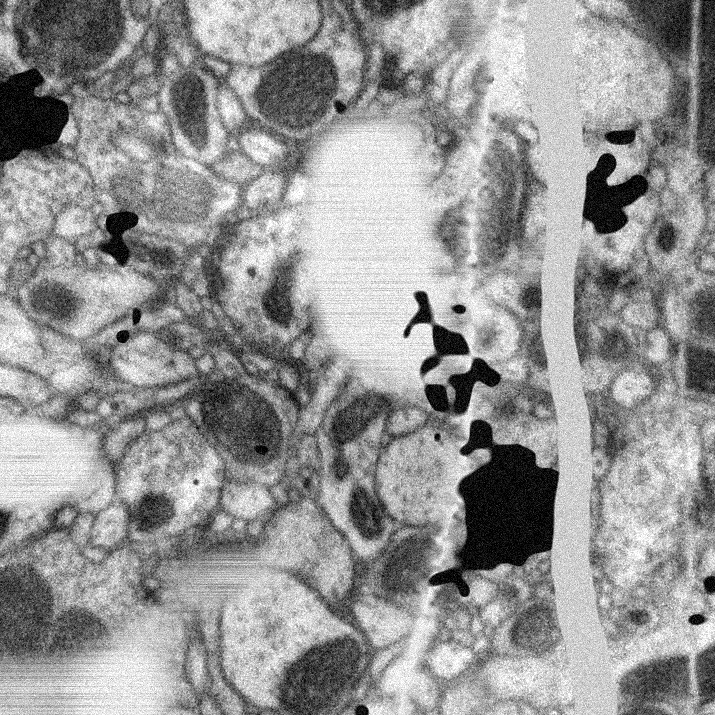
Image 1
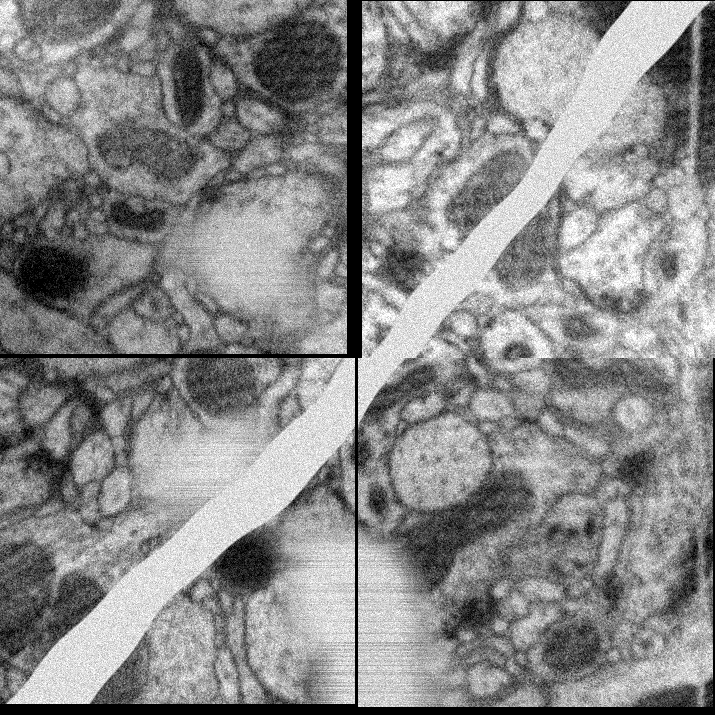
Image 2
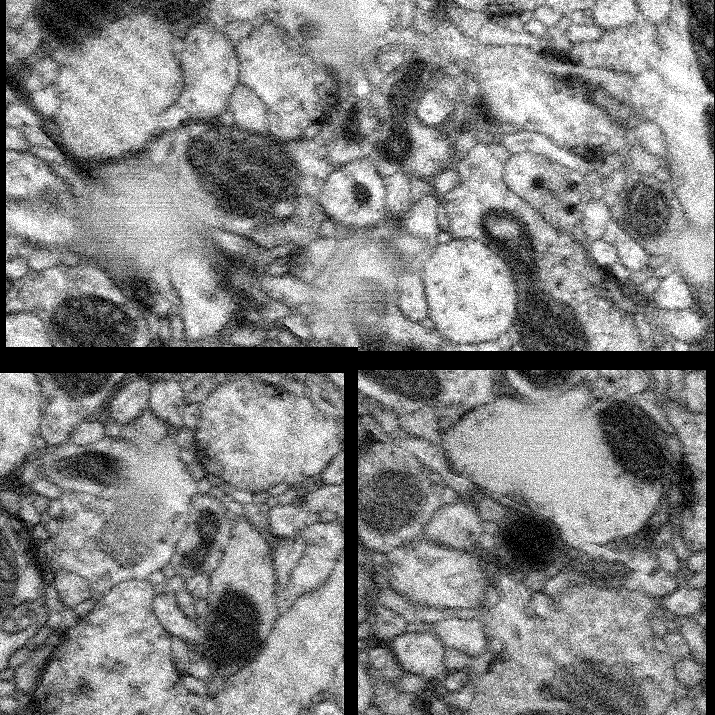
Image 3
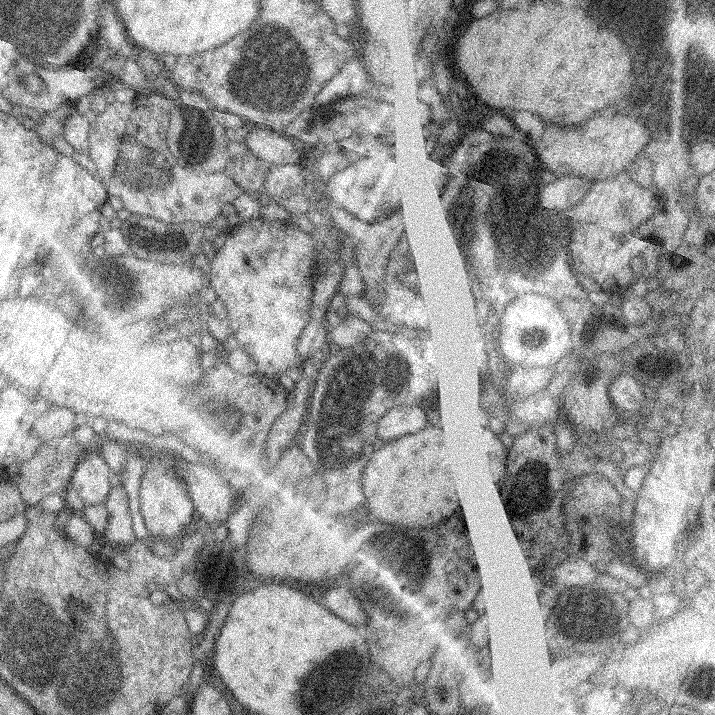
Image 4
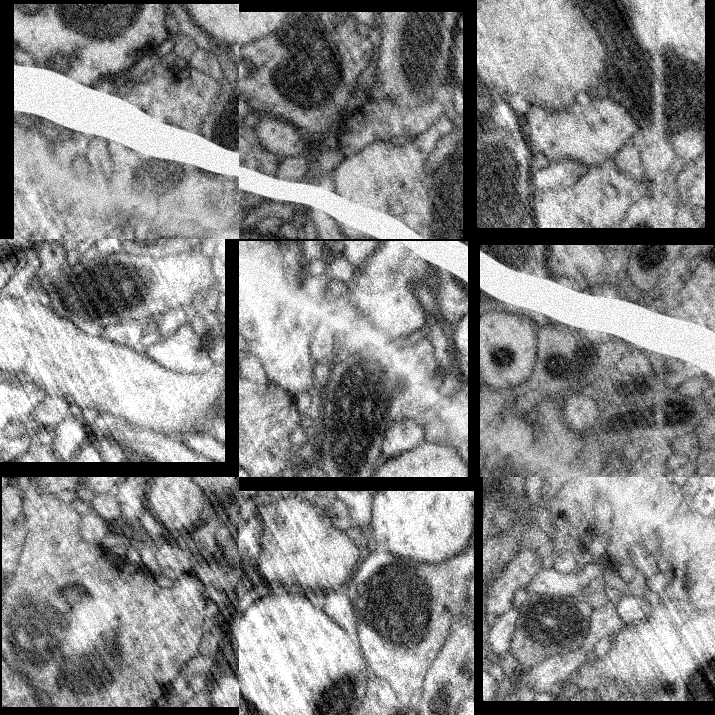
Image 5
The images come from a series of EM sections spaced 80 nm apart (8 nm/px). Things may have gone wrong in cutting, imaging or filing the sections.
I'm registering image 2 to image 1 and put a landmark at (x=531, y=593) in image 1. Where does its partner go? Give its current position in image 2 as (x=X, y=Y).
(x=572, y=617)

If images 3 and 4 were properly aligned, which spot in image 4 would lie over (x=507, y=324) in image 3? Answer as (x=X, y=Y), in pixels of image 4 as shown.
(x=397, y=518)

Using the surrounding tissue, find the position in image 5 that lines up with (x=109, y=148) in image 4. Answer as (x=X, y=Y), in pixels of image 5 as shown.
(x=130, y=158)

